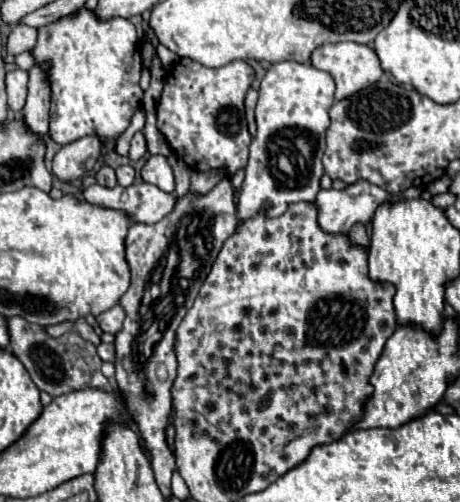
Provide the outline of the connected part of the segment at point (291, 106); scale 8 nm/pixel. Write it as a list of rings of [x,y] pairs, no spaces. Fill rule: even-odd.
[[[278,62],[272,64],[266,76],[260,82],[260,98],[256,104],[256,124],[258,132],[250,144],[250,160],[246,166],[246,178],[238,196],[238,220],[252,218],[260,214],[262,204],[270,202],[272,208],[268,216],[274,218],[282,214],[288,204],[292,202],[310,202],[316,198],[320,190],[320,176],[324,174],[322,168],[322,154],[324,154],[324,134],[330,126],[328,110],[334,104],[334,82],[332,76],[324,70],[316,70],[312,64],[298,64],[298,62]]]

